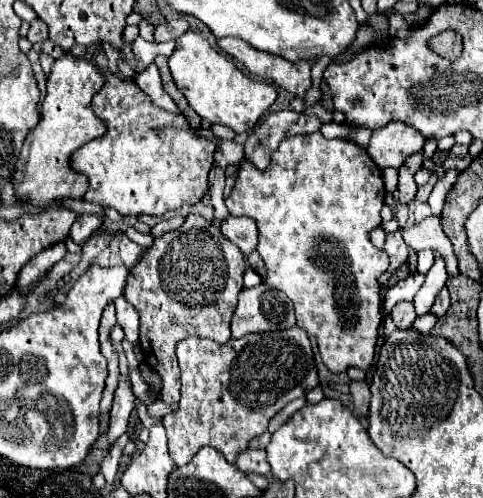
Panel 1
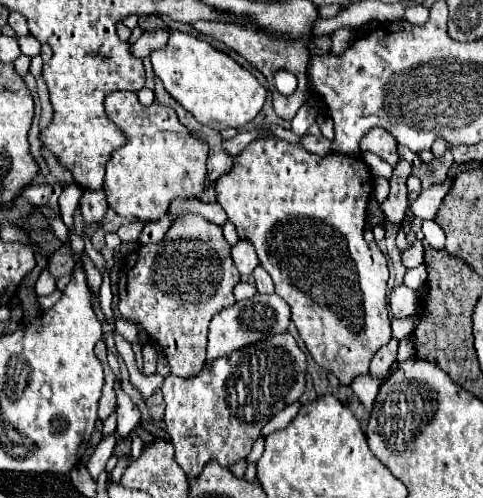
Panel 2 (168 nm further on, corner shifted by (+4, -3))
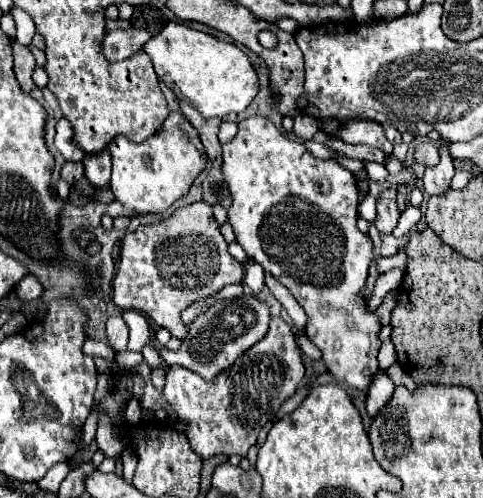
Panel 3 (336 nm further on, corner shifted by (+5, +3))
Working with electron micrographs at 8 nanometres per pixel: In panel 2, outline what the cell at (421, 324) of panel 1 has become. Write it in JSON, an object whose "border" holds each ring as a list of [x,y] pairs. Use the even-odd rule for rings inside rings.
{"border":[[[412,335],[402,337],[400,343],[398,343],[398,361],[404,361],[404,359],[414,357],[414,355],[412,355],[412,349],[414,349],[414,339],[412,339]]]}

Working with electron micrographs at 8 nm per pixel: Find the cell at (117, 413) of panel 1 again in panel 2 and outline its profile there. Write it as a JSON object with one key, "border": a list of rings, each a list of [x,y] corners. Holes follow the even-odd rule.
{"border":[[[110,433],[110,435],[104,435],[102,437],[102,441],[98,443],[98,447],[94,449],[94,453],[92,453],[92,457],[90,457],[90,461],[88,461],[88,471],[90,471],[90,475],[96,479],[100,473],[102,473],[102,469],[106,467],[106,461],[110,459],[110,455],[114,453],[114,447],[116,447],[116,435],[114,433]]]}

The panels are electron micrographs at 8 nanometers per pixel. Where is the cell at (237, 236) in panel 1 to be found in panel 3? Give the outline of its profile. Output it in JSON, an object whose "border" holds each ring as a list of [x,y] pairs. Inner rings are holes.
{"border":[[[247,261],[243,265],[247,269],[245,271],[245,285],[251,289],[253,295],[259,295],[263,291],[263,287],[265,287],[265,273],[263,273],[263,269],[259,265],[255,265],[253,261]]]}

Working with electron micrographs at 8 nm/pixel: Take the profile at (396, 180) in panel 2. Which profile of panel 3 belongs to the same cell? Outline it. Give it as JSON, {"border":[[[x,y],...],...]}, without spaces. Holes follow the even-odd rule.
{"border":[[[381,199],[381,201],[377,201],[375,227],[381,233],[391,233],[397,227],[399,215],[401,215],[401,211],[397,207],[397,201],[393,201],[393,199]]]}

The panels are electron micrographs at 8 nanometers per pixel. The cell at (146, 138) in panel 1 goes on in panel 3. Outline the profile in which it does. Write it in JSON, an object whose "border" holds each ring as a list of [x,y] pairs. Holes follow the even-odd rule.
{"border":[[[171,111],[161,129],[163,131],[157,131],[143,143],[133,143],[127,137],[115,137],[109,145],[113,157],[111,189],[115,199],[137,213],[163,213],[177,199],[189,193],[193,181],[207,165],[207,155],[199,135],[193,125],[187,123],[185,115]]]}

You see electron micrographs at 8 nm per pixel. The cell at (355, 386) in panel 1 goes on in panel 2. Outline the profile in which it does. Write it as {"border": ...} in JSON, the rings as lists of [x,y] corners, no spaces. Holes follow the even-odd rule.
{"border":[[[390,339],[388,345],[384,345],[372,359],[370,365],[370,375],[372,377],[384,377],[390,371],[390,365],[396,361],[396,349],[398,349],[398,339]]]}

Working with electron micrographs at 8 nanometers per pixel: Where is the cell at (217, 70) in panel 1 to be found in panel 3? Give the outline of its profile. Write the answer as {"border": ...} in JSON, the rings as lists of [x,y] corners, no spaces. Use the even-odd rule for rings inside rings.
{"border":[[[171,21],[161,33],[145,43],[143,51],[151,57],[159,79],[177,95],[177,99],[199,109],[203,117],[241,113],[257,95],[259,81],[249,57],[239,47],[203,31]]]}

